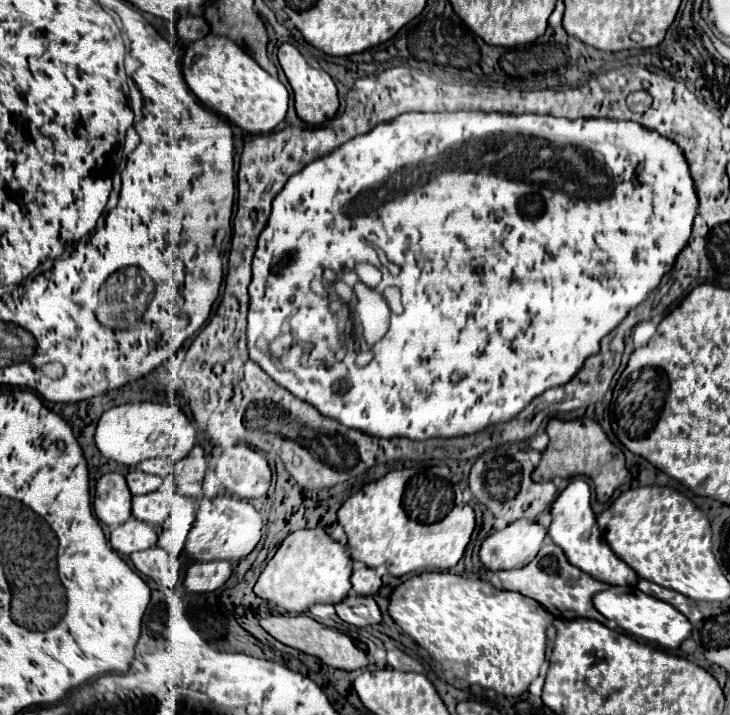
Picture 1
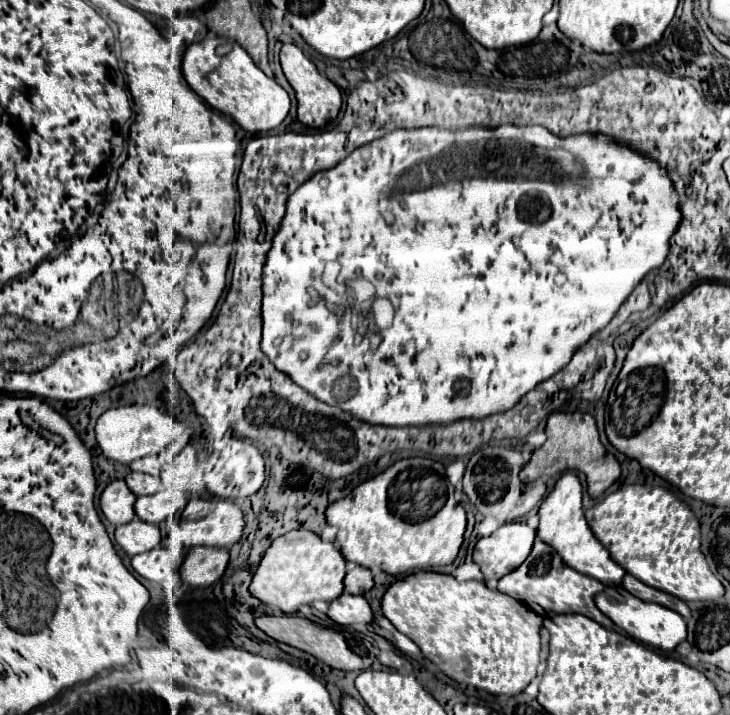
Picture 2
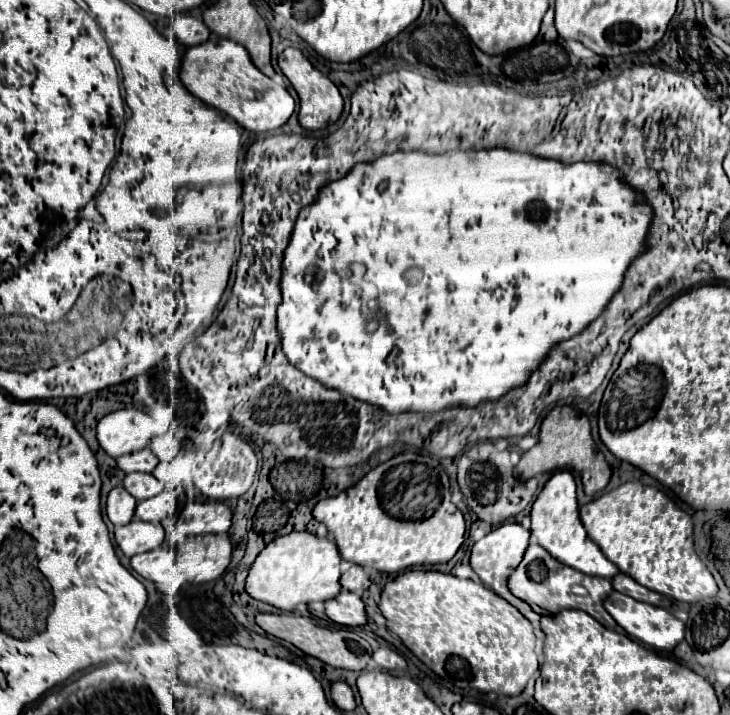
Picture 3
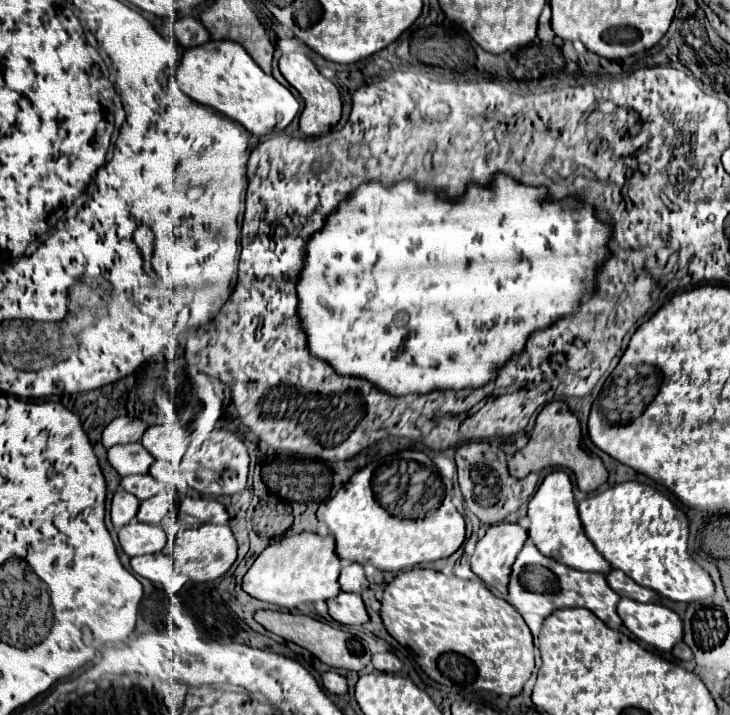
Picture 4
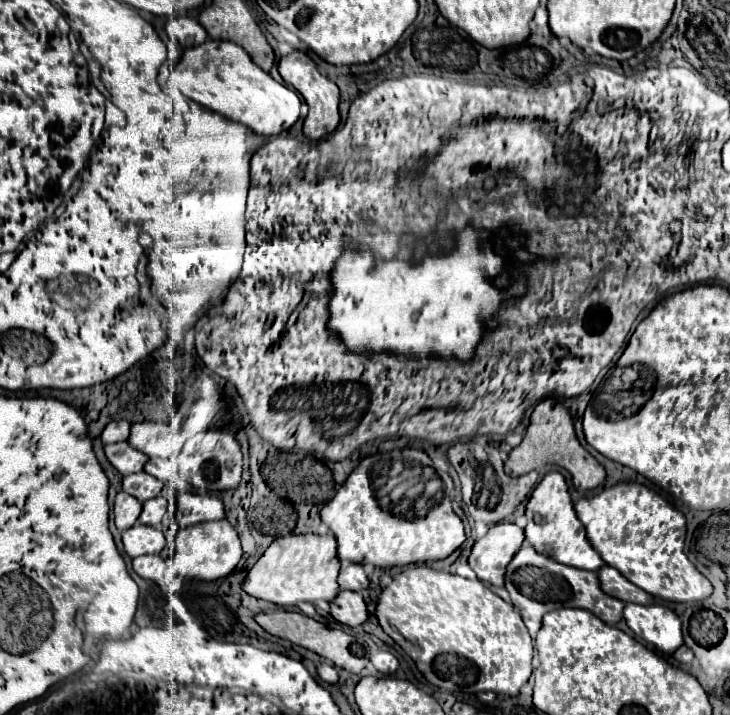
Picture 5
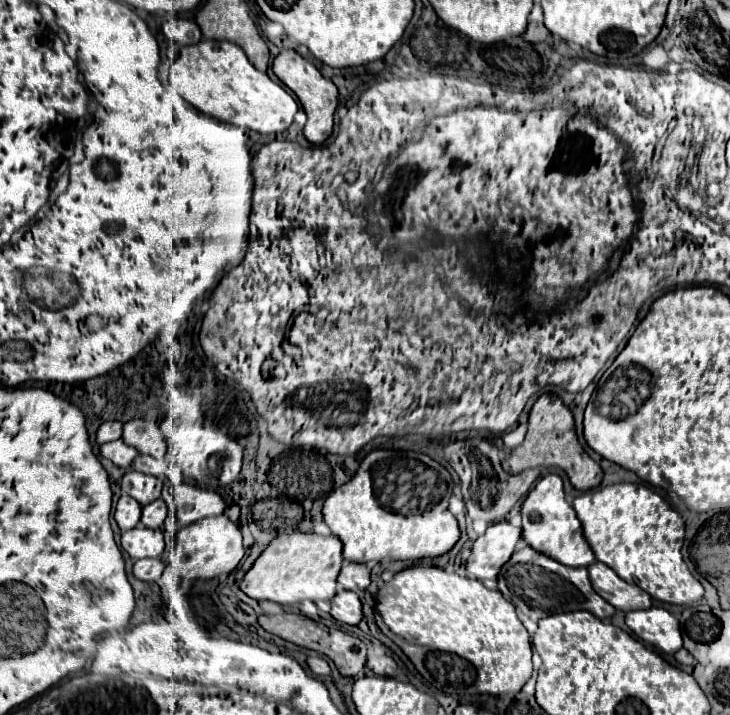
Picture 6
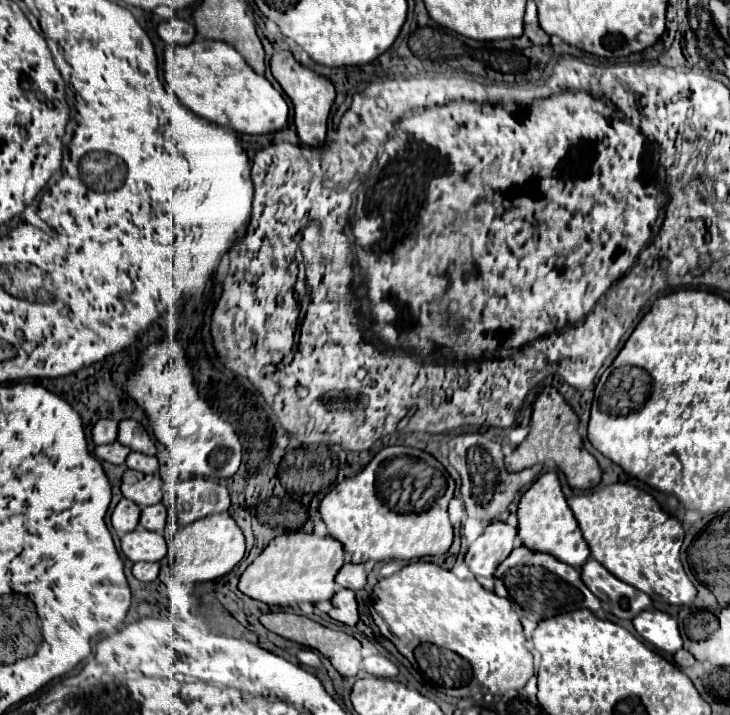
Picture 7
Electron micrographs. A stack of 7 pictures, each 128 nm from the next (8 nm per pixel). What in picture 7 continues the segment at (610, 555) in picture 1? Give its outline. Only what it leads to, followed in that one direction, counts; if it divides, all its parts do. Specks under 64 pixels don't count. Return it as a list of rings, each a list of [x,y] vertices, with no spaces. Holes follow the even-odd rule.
[[[554,472],[542,474],[522,494],[520,504],[518,504],[518,522],[520,522],[518,536],[522,538],[524,546],[528,546],[536,552],[548,552],[574,568],[582,568],[582,564],[586,564],[586,560],[590,558],[590,548],[588,548],[586,540],[582,538],[578,522],[576,522],[570,506],[566,504],[558,476]]]

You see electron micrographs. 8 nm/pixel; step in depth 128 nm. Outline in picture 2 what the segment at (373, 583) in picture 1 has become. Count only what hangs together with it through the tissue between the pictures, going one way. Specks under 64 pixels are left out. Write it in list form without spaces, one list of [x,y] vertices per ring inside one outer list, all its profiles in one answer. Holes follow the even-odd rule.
[[[354,566],[344,578],[344,586],[346,586],[346,592],[350,592],[350,594],[364,594],[364,592],[372,590],[372,586],[374,586],[372,572],[368,568]]]

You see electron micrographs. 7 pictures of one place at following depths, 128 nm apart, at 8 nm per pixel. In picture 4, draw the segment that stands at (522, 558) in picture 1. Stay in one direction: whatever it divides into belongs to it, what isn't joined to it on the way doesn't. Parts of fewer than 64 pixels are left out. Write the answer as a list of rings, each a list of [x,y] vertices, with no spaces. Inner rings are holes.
[[[494,524],[478,540],[472,554],[472,572],[484,580],[484,584],[496,588],[502,596],[508,594],[508,580],[512,564],[524,546],[528,532],[520,524]]]

